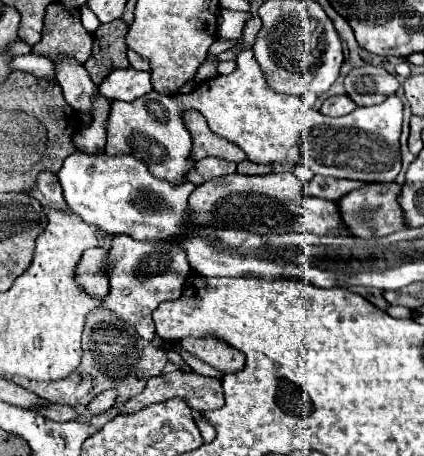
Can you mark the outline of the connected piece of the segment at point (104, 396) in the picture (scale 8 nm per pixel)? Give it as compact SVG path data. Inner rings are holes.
M105 390L105 392L97 394L97 396L89 402L87 410L89 410L91 414L101 414L101 412L109 410L109 408L115 404L115 400L117 400L117 392L113 392L113 390Z

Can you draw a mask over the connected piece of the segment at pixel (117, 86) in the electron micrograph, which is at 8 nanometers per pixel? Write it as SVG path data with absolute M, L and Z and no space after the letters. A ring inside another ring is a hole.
M135 68L113 70L99 86L99 92L107 100L125 100L125 102L131 102L151 90L153 90L151 74L139 72Z

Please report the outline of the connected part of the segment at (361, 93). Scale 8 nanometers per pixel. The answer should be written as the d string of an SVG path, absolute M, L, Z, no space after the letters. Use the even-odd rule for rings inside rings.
M363 66L349 72L345 78L345 90L357 106L381 104L387 96L395 94L399 82L383 66Z

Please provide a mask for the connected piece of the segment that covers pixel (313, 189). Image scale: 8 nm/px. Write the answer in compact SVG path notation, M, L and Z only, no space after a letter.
M315 174L309 182L305 182L305 192L309 192L309 196L321 196L323 200L339 200L343 194L347 194L355 188L361 188L361 186L363 186L363 182L339 180L339 178Z

